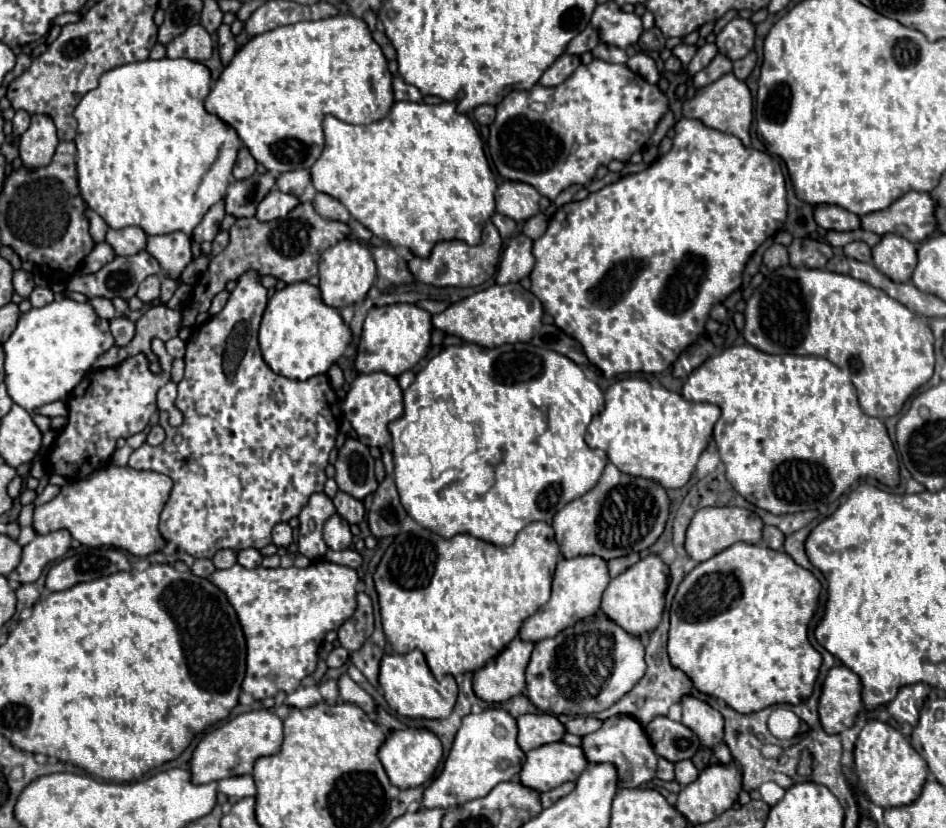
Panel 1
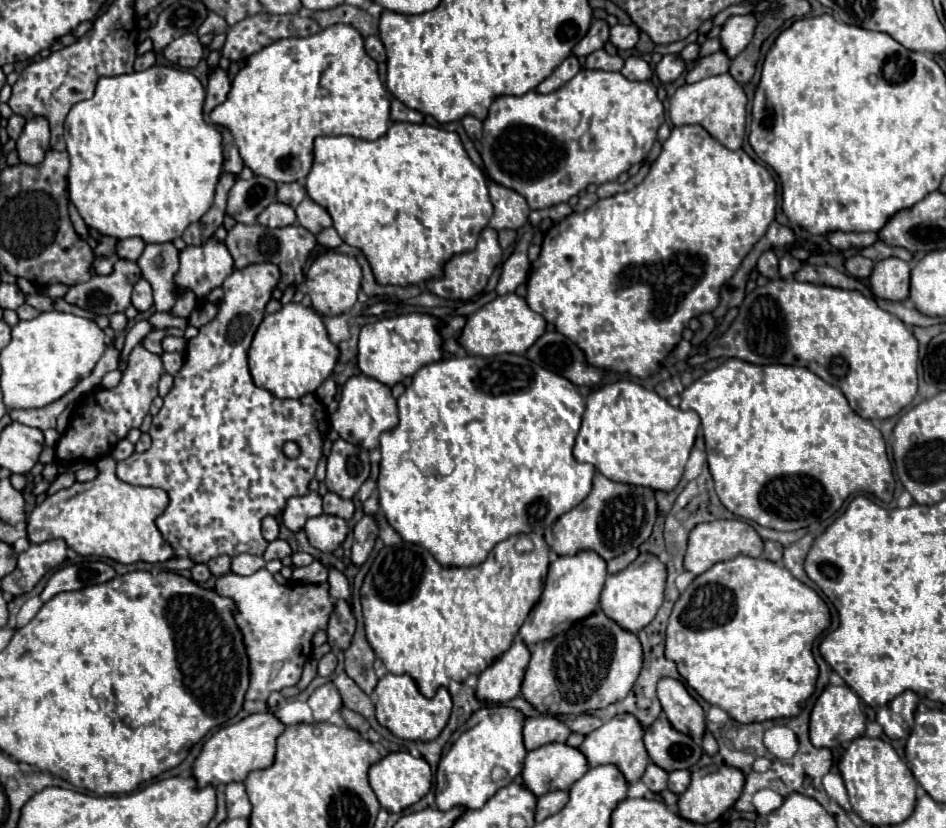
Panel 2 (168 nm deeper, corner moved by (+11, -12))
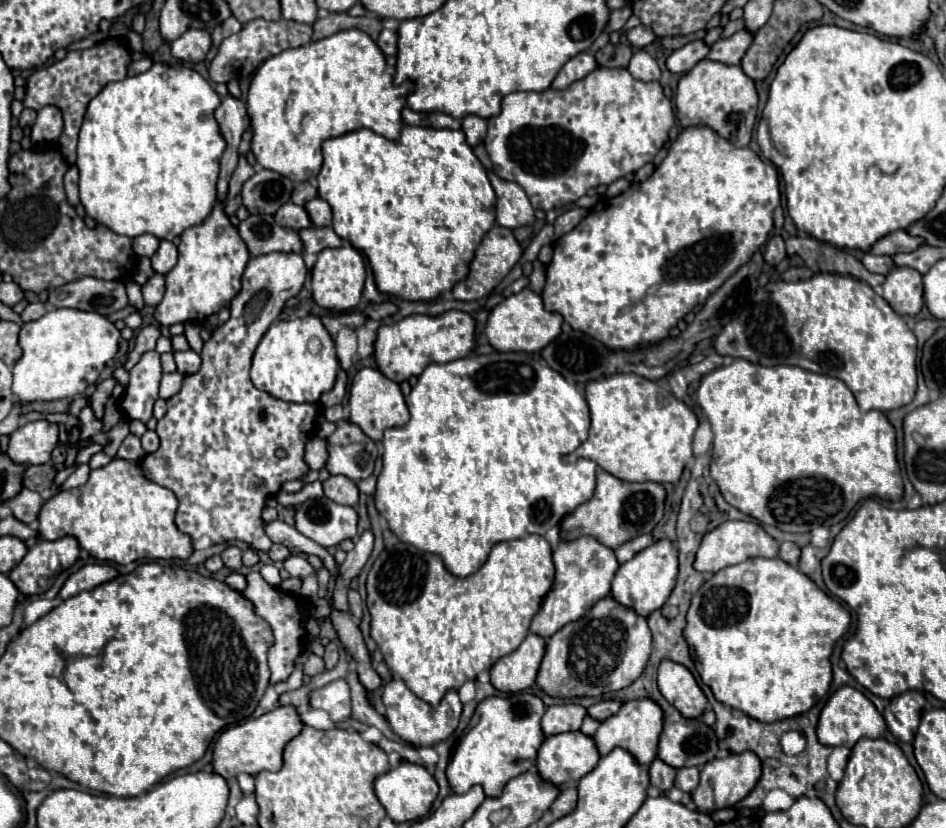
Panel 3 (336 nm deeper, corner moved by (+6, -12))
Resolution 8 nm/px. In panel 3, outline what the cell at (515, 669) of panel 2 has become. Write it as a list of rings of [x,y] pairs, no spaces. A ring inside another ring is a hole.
[[[529,634],[513,654],[507,654],[493,664],[489,670],[491,684],[505,694],[527,690],[537,678],[543,654],[545,640],[537,634]]]

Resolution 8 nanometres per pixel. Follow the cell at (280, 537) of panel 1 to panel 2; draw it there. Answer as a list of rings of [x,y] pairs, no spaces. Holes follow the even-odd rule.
[[[266,516],[262,520],[262,534],[264,534],[264,538],[268,542],[272,542],[272,540],[278,538],[278,520],[274,516]]]

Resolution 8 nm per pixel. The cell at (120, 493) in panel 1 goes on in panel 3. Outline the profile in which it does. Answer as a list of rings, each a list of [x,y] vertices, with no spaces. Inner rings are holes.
[[[113,458],[107,466],[91,470],[87,484],[63,490],[49,498],[39,512],[39,534],[45,540],[63,536],[77,538],[79,546],[99,560],[129,564],[141,558],[189,558],[191,538],[177,530],[173,518],[177,498],[169,488],[163,488],[141,474],[139,462]]]

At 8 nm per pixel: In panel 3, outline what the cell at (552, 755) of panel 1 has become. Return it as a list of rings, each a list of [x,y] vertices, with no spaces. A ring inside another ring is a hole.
[[[581,732],[555,734],[543,740],[537,754],[539,776],[555,786],[579,780],[599,762],[599,752],[593,738]]]

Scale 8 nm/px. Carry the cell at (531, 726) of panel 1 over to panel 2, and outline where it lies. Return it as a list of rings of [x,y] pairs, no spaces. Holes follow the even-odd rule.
[[[540,714],[534,718],[526,718],[524,746],[526,746],[526,750],[534,750],[534,748],[540,748],[550,742],[566,742],[570,734],[572,732],[560,718],[556,718],[552,714]]]

